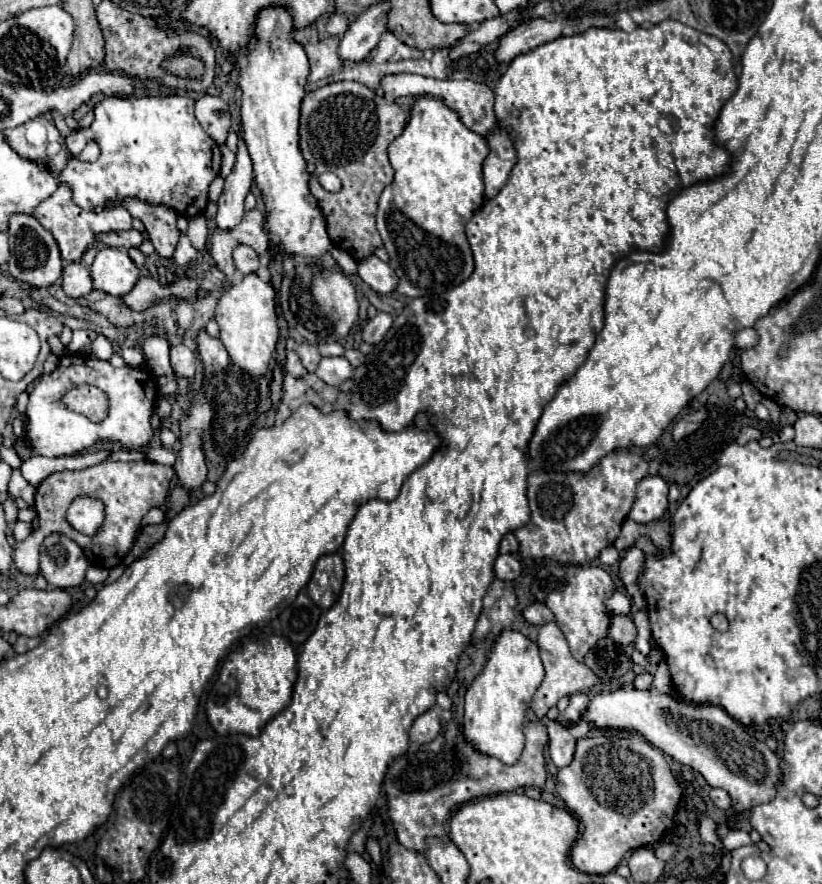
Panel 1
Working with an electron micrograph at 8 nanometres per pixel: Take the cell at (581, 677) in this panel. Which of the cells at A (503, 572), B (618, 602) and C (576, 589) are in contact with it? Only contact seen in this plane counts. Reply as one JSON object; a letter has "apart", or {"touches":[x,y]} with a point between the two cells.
{"A":"apart","B":"apart","C":{"touches":[567,643]}}

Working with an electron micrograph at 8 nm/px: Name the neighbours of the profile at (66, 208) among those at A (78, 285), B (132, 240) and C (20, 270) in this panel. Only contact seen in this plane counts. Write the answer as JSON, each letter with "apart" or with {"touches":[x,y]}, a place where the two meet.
{"A":{"touches":[72,262]},"B":{"touches":[111,231]},"C":{"touches":[51,234]}}

